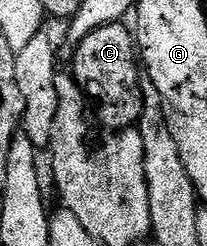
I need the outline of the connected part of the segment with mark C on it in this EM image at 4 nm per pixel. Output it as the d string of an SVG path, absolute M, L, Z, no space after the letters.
M120 22L101 26L73 48L75 82L89 101L90 107L99 111L98 123L107 130L134 129L143 116L141 57L137 51L137 37L125 25L126 23Z

